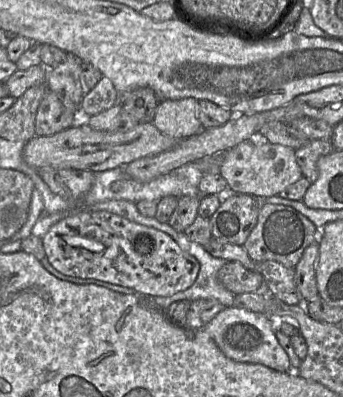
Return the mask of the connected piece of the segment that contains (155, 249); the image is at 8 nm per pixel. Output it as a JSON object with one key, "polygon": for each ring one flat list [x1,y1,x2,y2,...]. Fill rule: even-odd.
{"polygon":[[78,210,51,226,42,242,49,263,62,274,132,288,139,295,162,297,184,291,193,285,200,269,198,260,183,251,171,236,107,211]]}

